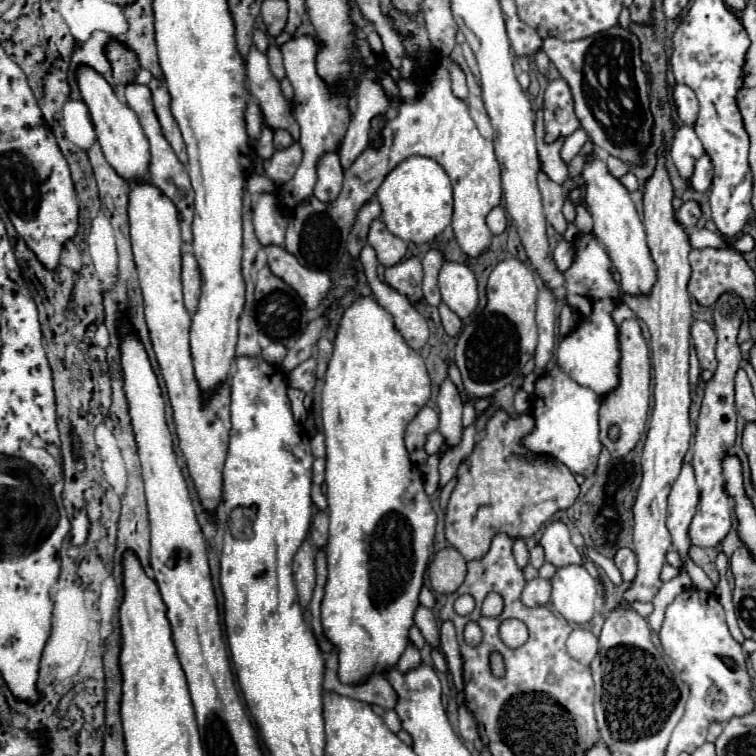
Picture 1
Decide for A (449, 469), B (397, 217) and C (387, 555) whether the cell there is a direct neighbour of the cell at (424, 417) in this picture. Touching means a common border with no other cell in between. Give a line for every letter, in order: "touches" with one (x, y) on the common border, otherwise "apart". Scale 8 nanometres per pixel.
A: apart
B: apart
C: touches (407, 426)

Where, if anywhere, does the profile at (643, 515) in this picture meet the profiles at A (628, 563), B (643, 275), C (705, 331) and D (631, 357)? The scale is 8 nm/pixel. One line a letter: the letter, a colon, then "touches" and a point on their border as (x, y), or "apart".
A: touches (636, 566)
B: touches (651, 259)
C: touches (690, 333)
D: touches (651, 389)

